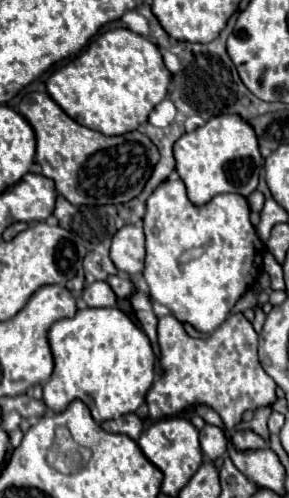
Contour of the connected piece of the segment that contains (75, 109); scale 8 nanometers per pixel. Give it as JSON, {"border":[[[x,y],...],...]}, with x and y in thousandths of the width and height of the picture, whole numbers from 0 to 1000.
{"border":[[[398,56],[343,68],[280,112],[260,112],[225,133],[197,137],[156,165],[163,189],[273,249],[336,261],[370,273],[439,269],[509,245],[522,221],[578,193],[592,149],[564,129],[550,96],[502,72],[481,72],[439,56]]]}

